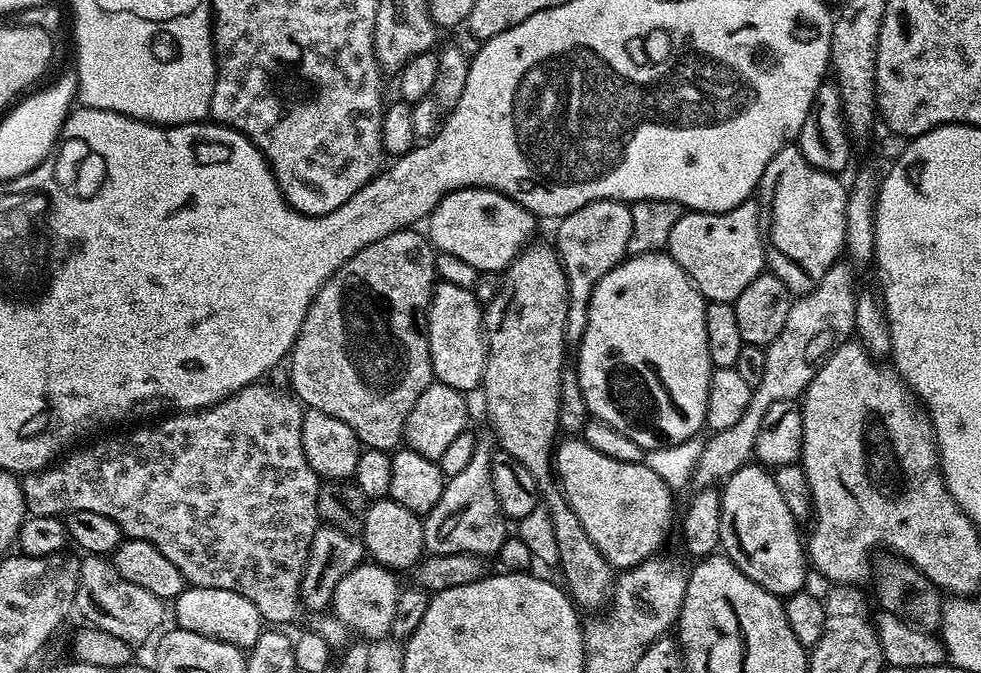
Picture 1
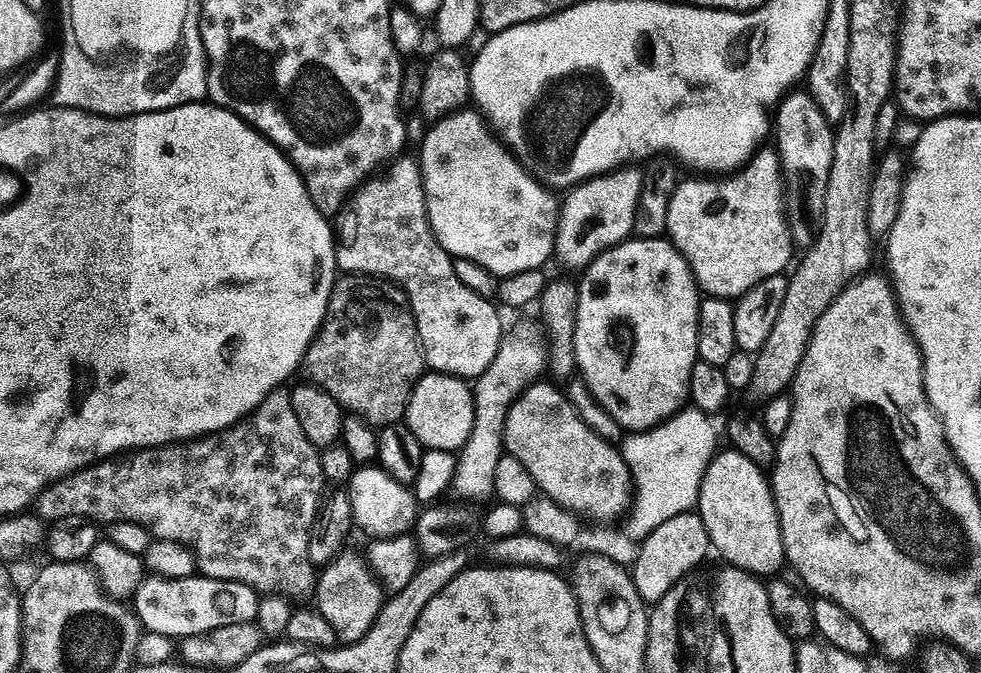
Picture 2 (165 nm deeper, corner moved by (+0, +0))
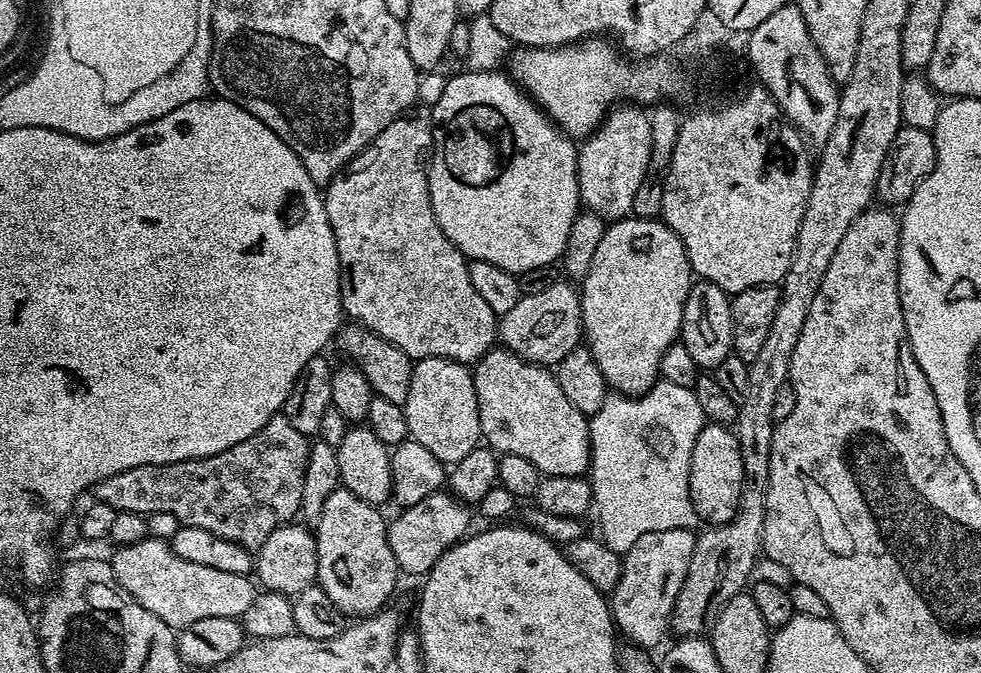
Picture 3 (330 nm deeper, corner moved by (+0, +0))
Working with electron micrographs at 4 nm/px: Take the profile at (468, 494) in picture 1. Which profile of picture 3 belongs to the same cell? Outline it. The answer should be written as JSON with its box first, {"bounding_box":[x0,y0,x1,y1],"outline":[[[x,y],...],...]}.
{"bounding_box":[499,282,581,366],"outline":[[[557,282],[538,290],[538,294],[521,295],[511,310],[499,317],[499,343],[515,356],[541,366],[555,366],[570,350],[581,347],[580,292],[571,287],[571,283]]]}

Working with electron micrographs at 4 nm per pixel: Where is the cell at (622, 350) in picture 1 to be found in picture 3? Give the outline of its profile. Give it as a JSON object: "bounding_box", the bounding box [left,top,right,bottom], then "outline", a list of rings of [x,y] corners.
{"bounding_box":[580,218,694,398],"outline":[[[625,218],[609,223],[580,292],[580,322],[586,347],[594,354],[598,370],[613,393],[635,398],[643,396],[661,379],[660,363],[671,344],[677,343],[682,310],[694,283],[694,273],[684,244],[663,219]]]}

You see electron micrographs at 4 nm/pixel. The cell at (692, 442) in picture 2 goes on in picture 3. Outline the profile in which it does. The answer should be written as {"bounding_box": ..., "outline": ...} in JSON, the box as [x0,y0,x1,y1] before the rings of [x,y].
{"bounding_box":[588,379,706,554],"outline":[[[661,379],[643,396],[629,398],[619,394],[609,395],[598,414],[590,418],[588,433],[592,443],[590,483],[594,516],[600,519],[603,543],[619,554],[626,553],[642,534],[654,534],[654,530],[695,529],[698,517],[690,498],[690,454],[694,454],[694,442],[703,430],[706,419],[700,405],[701,397],[686,386],[674,386],[674,382]]]}

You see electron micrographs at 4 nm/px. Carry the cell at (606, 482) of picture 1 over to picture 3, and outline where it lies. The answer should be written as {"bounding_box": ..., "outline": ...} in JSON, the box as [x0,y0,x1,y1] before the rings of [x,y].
{"bounding_box":[472,346,592,476],"outline":[[[503,346],[493,347],[480,360],[476,361],[472,372],[474,390],[478,398],[478,418],[483,443],[496,454],[518,454],[526,462],[534,462],[545,476],[584,476],[592,463],[592,443],[588,433],[589,417],[583,416],[562,394],[555,375],[547,367],[531,364],[520,356],[515,356]]]}

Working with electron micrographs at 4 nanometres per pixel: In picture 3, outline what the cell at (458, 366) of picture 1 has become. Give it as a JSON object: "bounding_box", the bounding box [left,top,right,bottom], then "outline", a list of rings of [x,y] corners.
{"bounding_box":[323,118,498,366],"outline":[[[401,118],[390,122],[386,130],[378,139],[372,141],[362,153],[362,159],[359,161],[360,169],[357,172],[345,170],[331,180],[323,189],[324,209],[328,215],[328,221],[334,234],[334,242],[338,250],[340,259],[340,302],[345,313],[352,315],[351,319],[357,324],[363,324],[371,332],[376,332],[382,339],[388,340],[394,346],[398,346],[408,355],[413,362],[425,360],[431,356],[446,358],[447,360],[456,360],[459,364],[465,366],[475,365],[476,361],[483,358],[487,352],[492,351],[498,340],[498,318],[490,306],[486,306],[485,300],[474,290],[470,283],[470,270],[468,269],[468,260],[463,252],[459,252],[446,238],[446,234],[438,226],[434,218],[434,210],[430,202],[430,190],[428,189],[428,169],[427,160],[430,156],[432,143],[432,128],[429,121],[408,120]]]}

